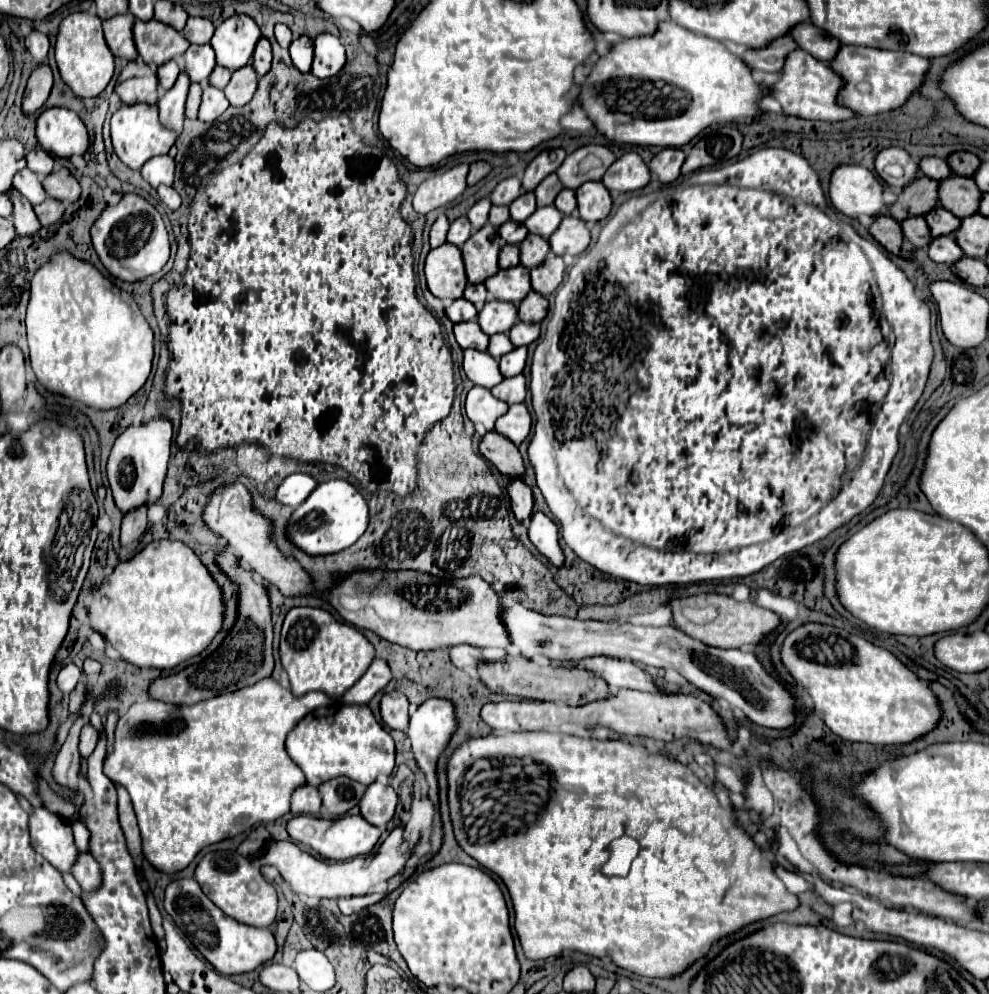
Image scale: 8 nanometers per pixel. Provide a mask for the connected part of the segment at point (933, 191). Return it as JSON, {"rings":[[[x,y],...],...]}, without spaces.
{"rings":[[[919,176],[911,186],[903,188],[899,200],[889,208],[891,216],[901,222],[911,216],[925,216],[939,204],[939,184],[927,176]]]}

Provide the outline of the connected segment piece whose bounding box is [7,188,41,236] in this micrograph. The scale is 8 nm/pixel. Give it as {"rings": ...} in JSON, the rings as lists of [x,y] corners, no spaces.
{"rings":[[[7,190],[7,196],[11,198],[13,202],[13,224],[15,224],[15,230],[17,234],[21,236],[31,236],[33,232],[37,232],[37,228],[41,226],[35,212],[33,212],[33,206],[15,190]]]}

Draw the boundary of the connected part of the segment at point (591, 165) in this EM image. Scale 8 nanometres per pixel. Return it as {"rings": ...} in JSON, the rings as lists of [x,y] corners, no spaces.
{"rings":[[[583,146],[565,158],[561,168],[557,170],[557,176],[565,188],[577,190],[581,184],[589,180],[599,182],[615,160],[615,154],[605,146]]]}

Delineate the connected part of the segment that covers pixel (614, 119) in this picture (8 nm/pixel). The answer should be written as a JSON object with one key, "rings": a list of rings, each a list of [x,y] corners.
{"rings":[[[665,20],[653,36],[621,40],[607,56],[599,58],[593,72],[587,76],[587,82],[581,84],[579,104],[587,110],[597,130],[609,140],[681,148],[713,124],[731,124],[739,118],[749,122],[755,120],[761,114],[759,100],[765,92],[765,86],[753,78],[753,70],[743,62],[743,58],[731,54],[719,40],[699,36],[673,20]]]}

